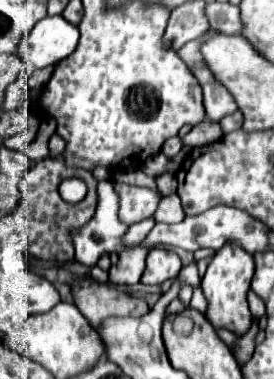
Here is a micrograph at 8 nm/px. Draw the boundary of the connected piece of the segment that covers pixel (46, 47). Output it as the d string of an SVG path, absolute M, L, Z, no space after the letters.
M46 16L28 34L28 58L38 68L52 66L76 50L78 38L78 26L70 24L62 16Z

